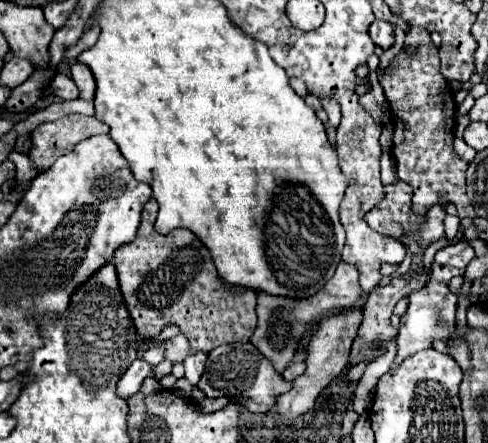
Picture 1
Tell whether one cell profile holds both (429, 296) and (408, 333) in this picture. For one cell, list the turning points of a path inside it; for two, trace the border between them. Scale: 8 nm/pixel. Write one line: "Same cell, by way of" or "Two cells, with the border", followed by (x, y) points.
Same cell, by way of (428, 313)

